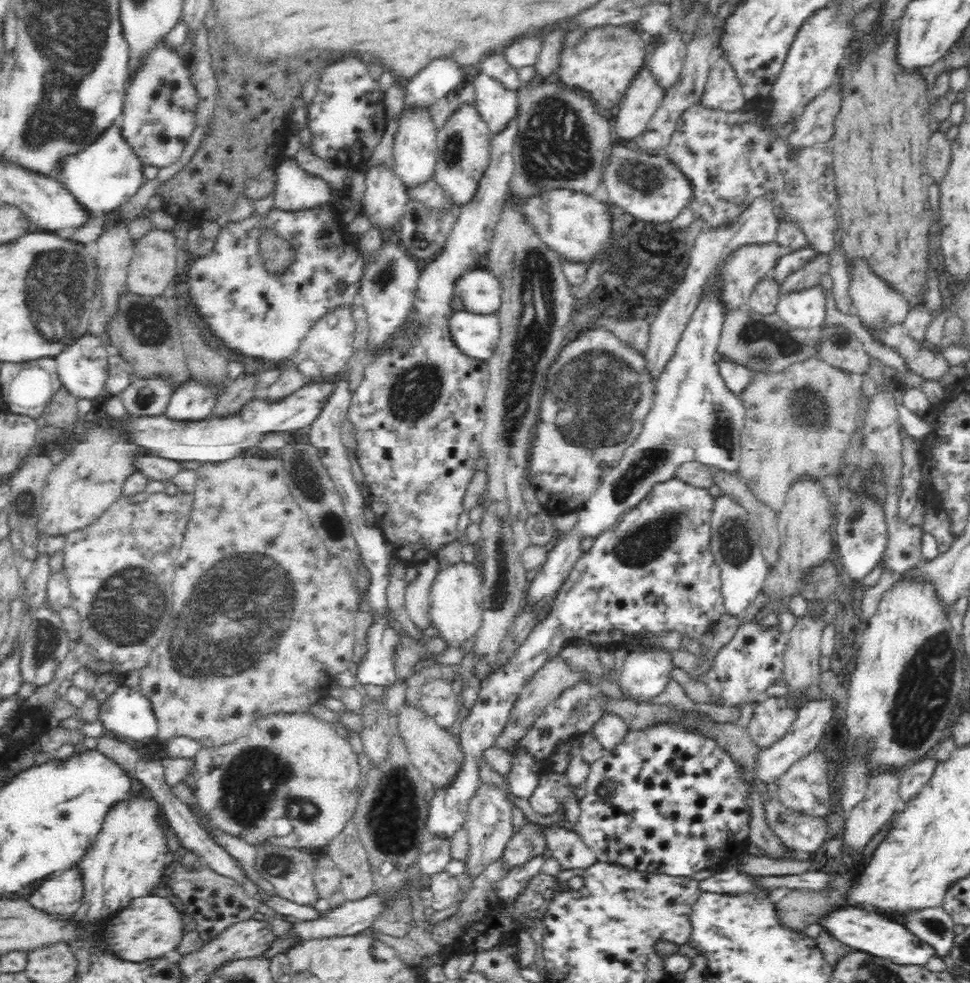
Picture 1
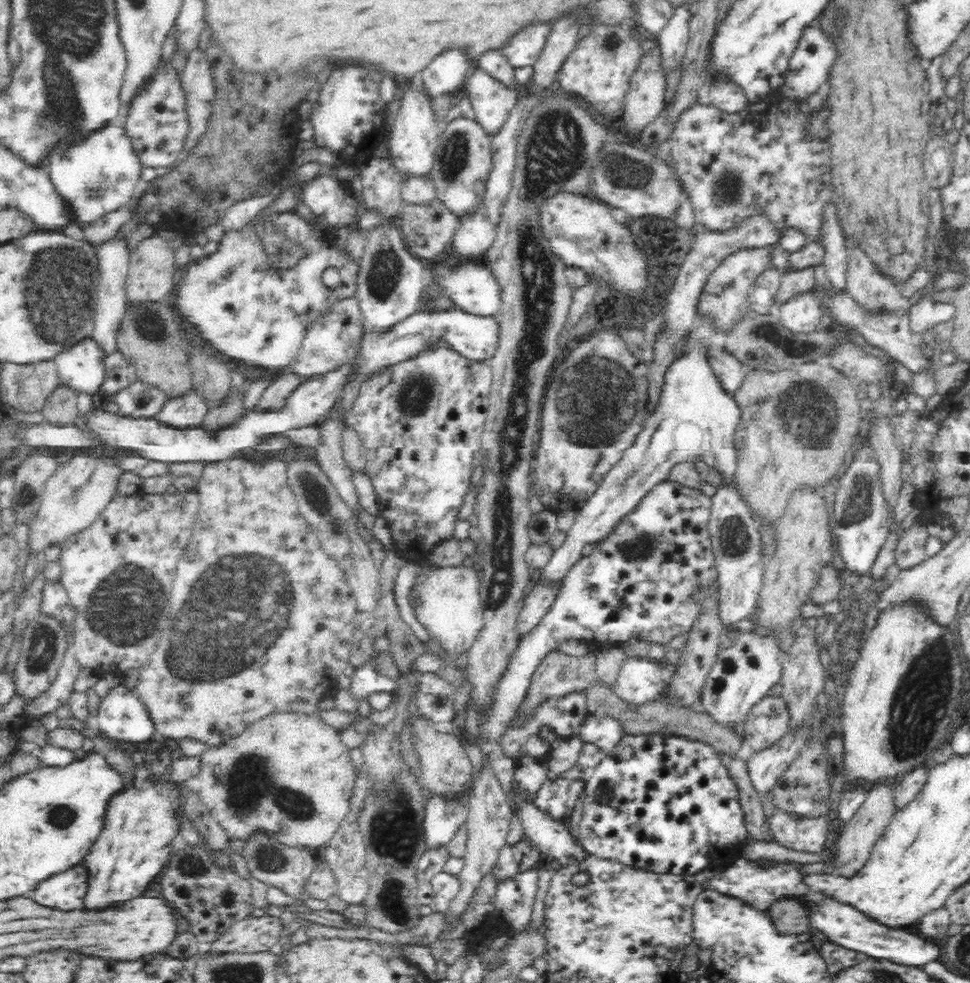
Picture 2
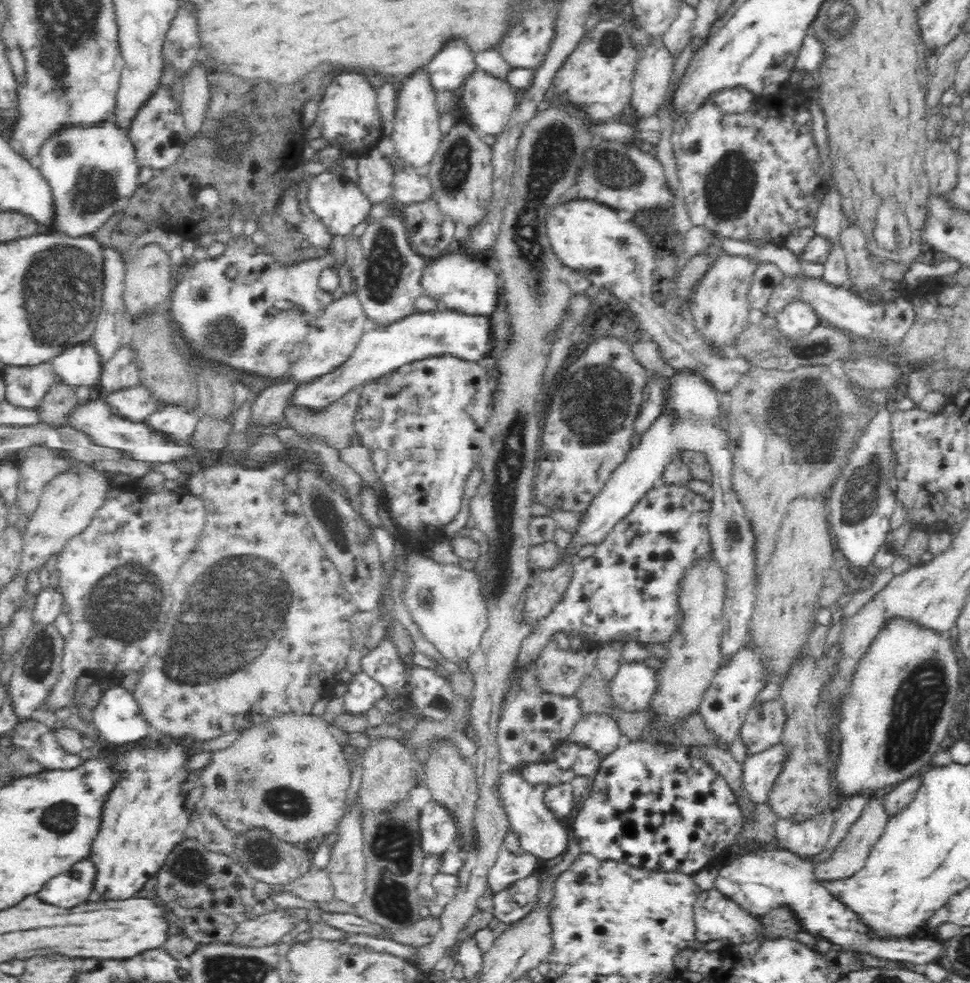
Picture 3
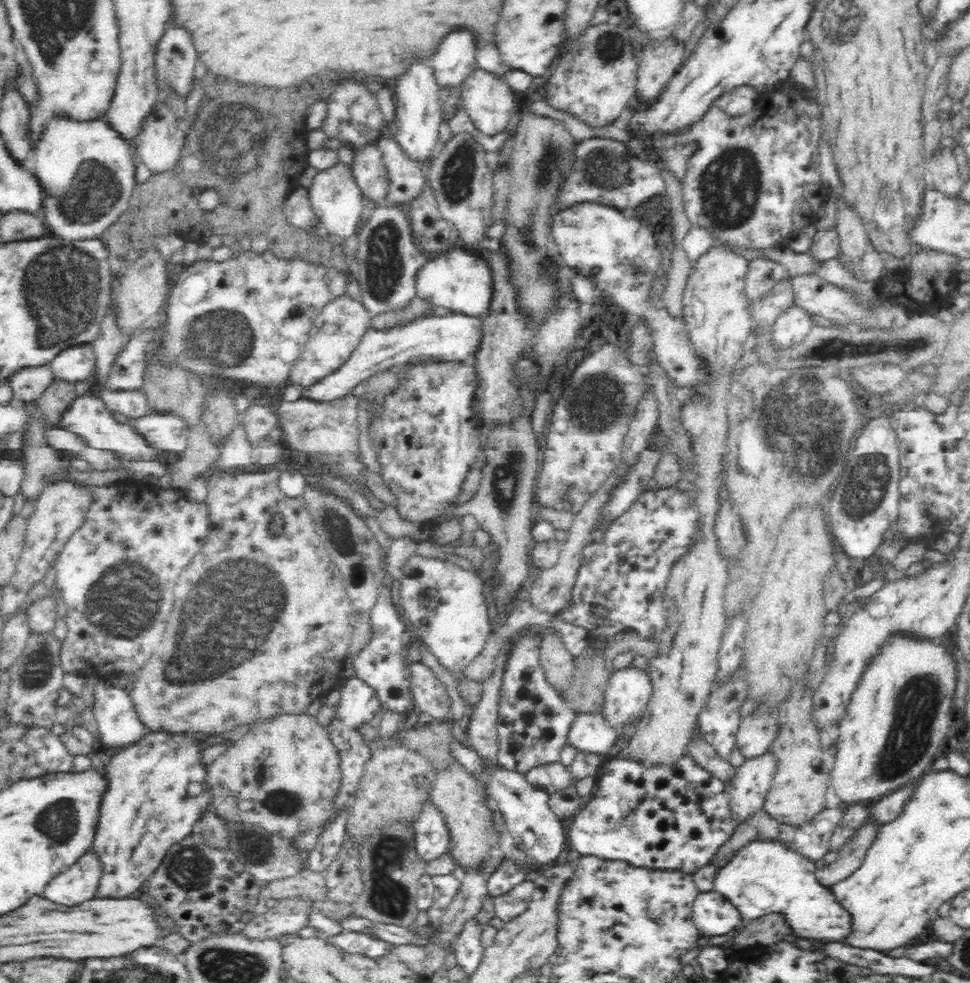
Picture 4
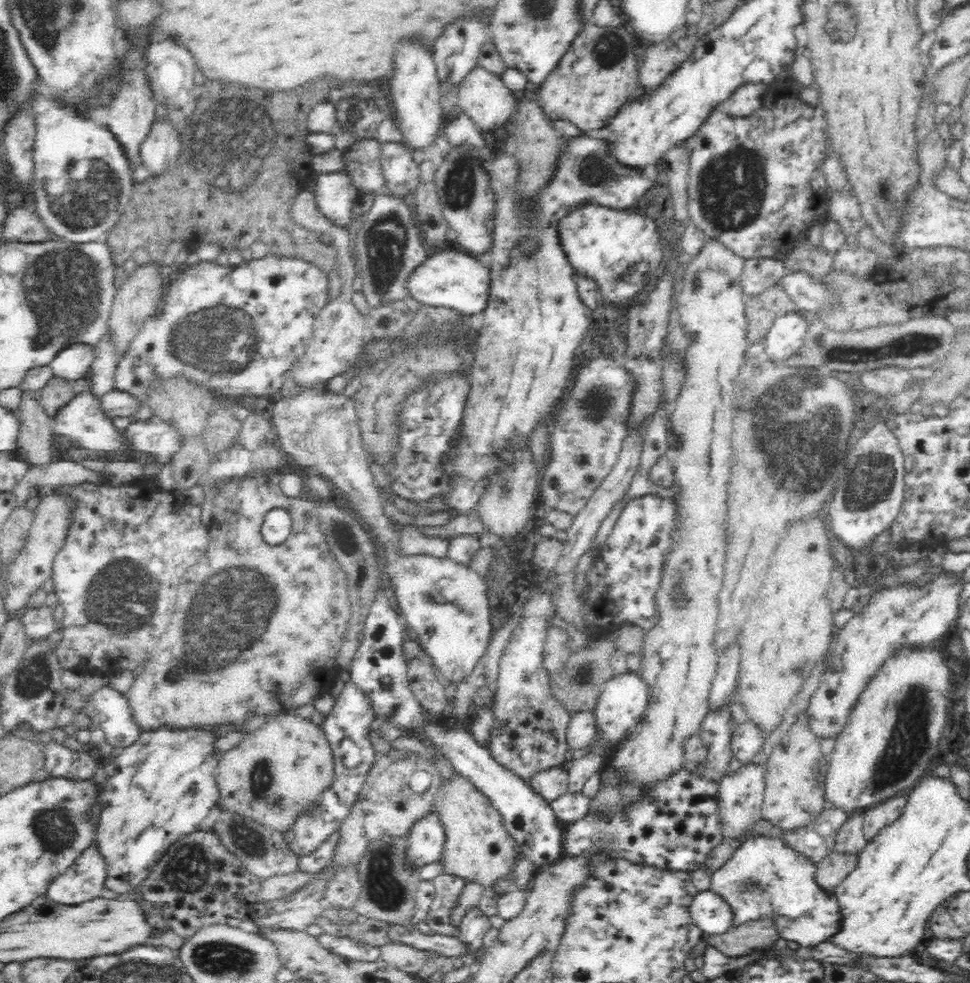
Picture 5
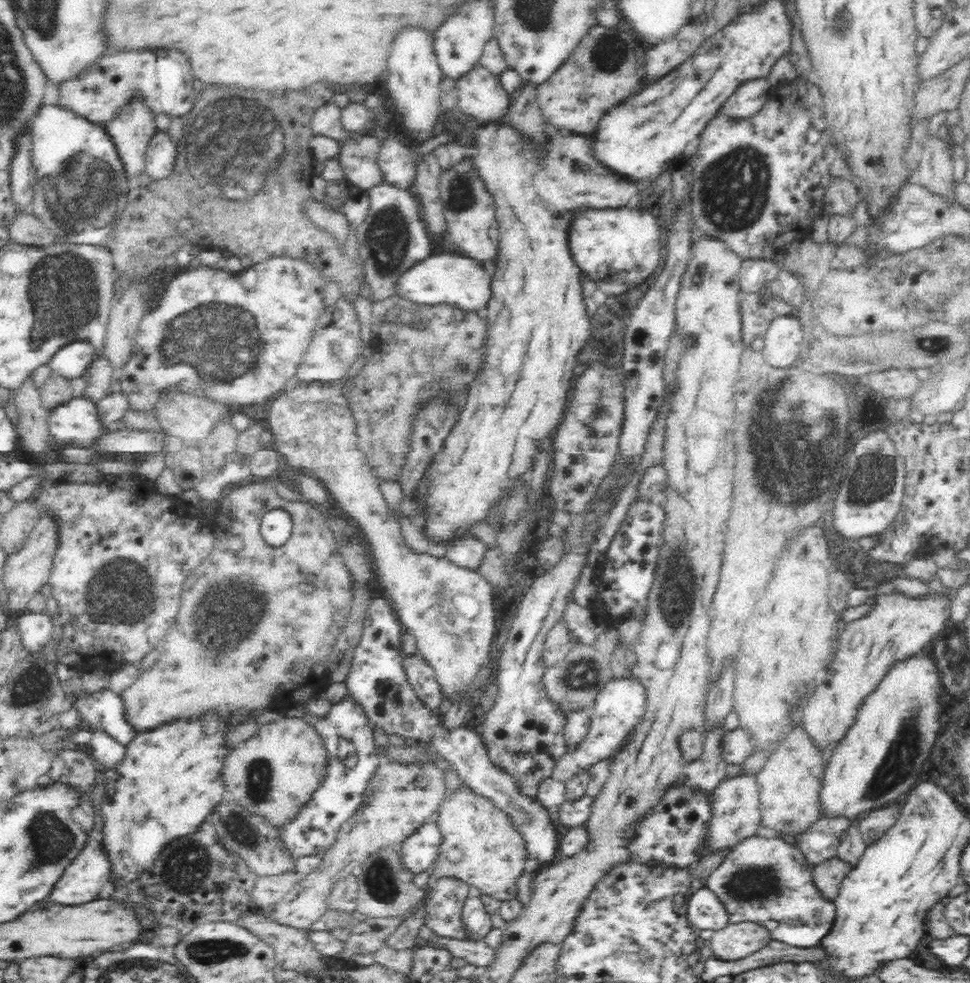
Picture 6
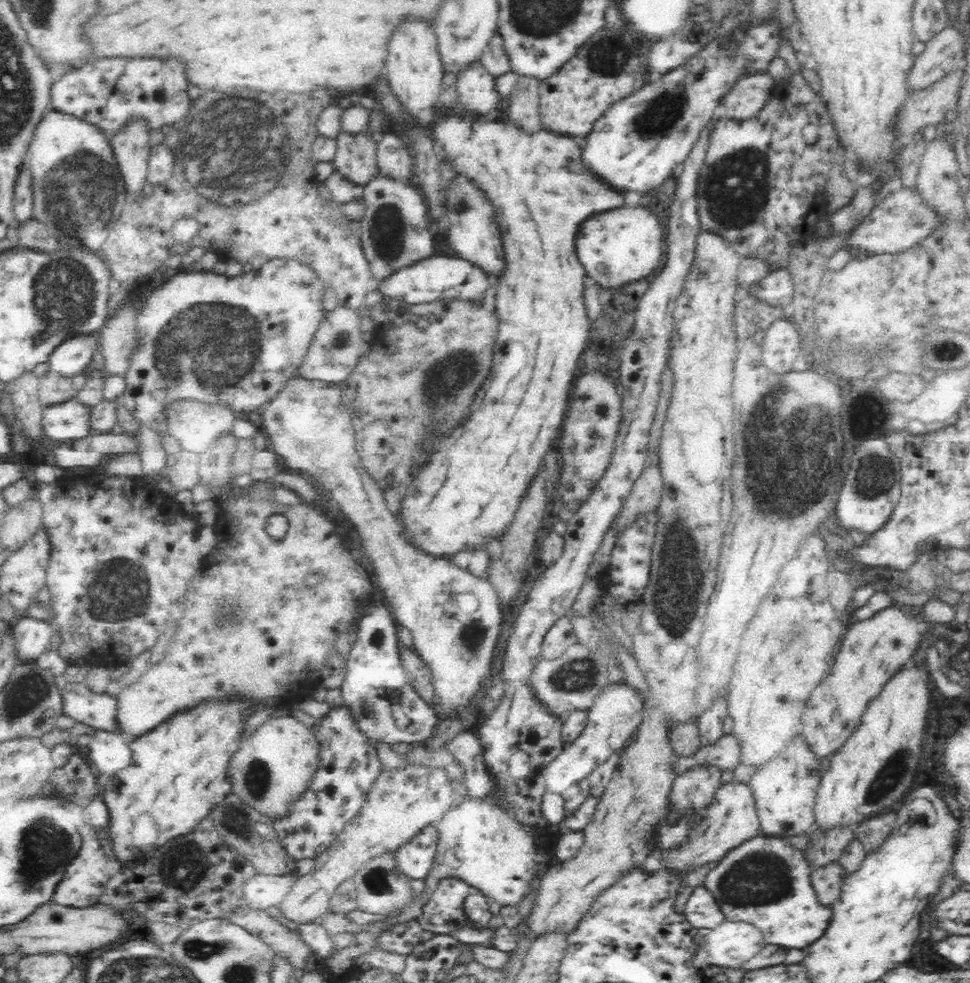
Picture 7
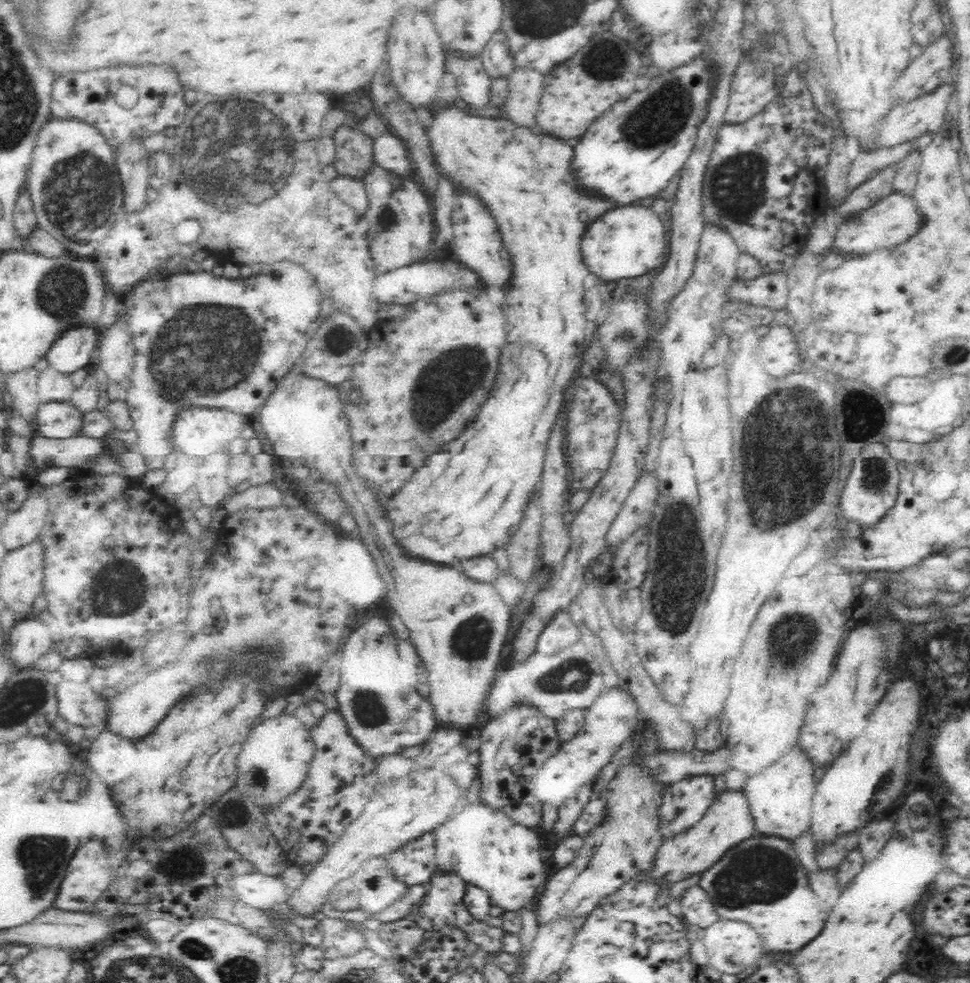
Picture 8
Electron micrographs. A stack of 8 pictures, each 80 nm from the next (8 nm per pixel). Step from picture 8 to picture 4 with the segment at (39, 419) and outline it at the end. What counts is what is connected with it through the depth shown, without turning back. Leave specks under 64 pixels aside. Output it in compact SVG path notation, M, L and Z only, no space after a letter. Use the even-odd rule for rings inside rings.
M89 393L84 394L84 396L77 396L59 418L56 426L75 434L86 446L120 453L123 460L126 461L155 460L159 456L157 450L146 446L141 434L136 434L130 423L122 424L116 421L104 406L102 399L96 398Z

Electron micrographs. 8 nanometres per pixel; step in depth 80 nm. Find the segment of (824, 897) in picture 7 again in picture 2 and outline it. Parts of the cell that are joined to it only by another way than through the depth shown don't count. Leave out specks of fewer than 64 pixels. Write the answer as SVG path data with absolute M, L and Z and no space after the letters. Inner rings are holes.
M882 783L872 786L872 790L867 791L866 800L862 803L862 806L856 810L854 818L841 829L840 837L836 843L836 856L834 856L834 858L838 860L832 860L832 862L828 862L828 864L824 864L823 862L802 864L800 869L807 875L830 874L846 879L855 875L869 860L874 844L876 844L876 841L884 834L886 825L896 812L891 795L892 789L892 783Z

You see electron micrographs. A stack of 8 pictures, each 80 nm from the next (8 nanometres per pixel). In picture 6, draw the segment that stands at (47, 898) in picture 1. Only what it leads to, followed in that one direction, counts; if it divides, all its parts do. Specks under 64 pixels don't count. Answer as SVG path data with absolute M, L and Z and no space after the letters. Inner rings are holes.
M96 832L88 834L84 848L80 849L77 858L74 858L74 862L66 867L64 874L56 882L56 890L52 890L52 894L50 894L50 898L54 902L64 906L74 906L74 904L92 902L105 894L107 887L109 887L108 884L112 881L112 866L106 851L102 848L103 843L98 842L94 836L96 836Z

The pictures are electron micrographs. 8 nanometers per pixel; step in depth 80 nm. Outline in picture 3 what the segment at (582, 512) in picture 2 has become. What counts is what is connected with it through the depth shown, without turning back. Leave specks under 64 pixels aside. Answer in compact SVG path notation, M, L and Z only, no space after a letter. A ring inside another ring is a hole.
M685 372L671 374L668 392L669 401L667 407L664 407L663 414L660 414L656 422L651 424L646 434L642 436L640 444L626 452L624 462L617 466L616 472L608 479L604 490L600 490L600 494L591 500L585 510L586 518L579 522L578 529L573 532L567 547L562 549L561 558L558 558L557 562L578 552L585 544L600 544L606 538L608 531L659 483L664 466L670 457L680 455L684 450L705 453L713 476L710 480L711 509L707 529L713 555L727 575L727 600L720 651L721 658L725 662L730 662L749 643L749 622L754 612L757 592L754 585L753 564L755 538L748 519L744 516L744 510L740 510L740 504L730 481L733 457L726 442L725 419L728 412L720 401L720 393L708 383L704 383L702 379L698 379L695 374L685 374Z

